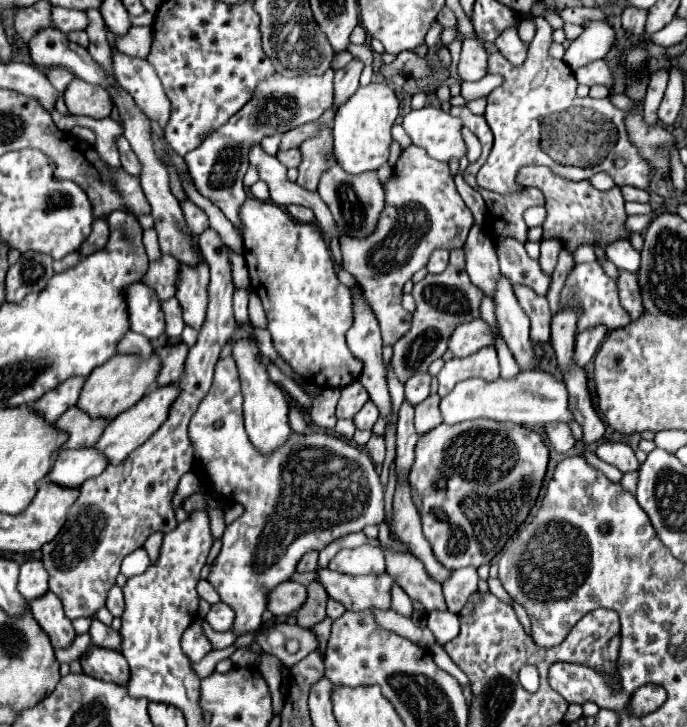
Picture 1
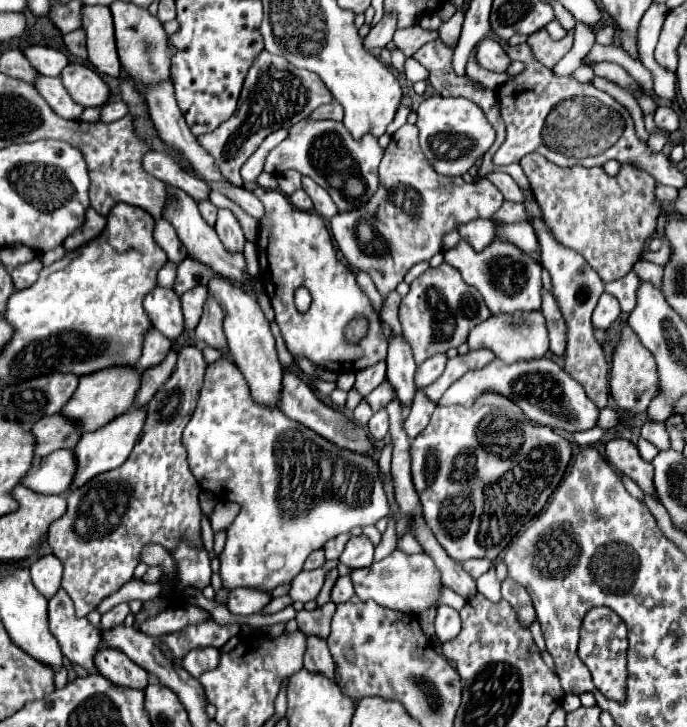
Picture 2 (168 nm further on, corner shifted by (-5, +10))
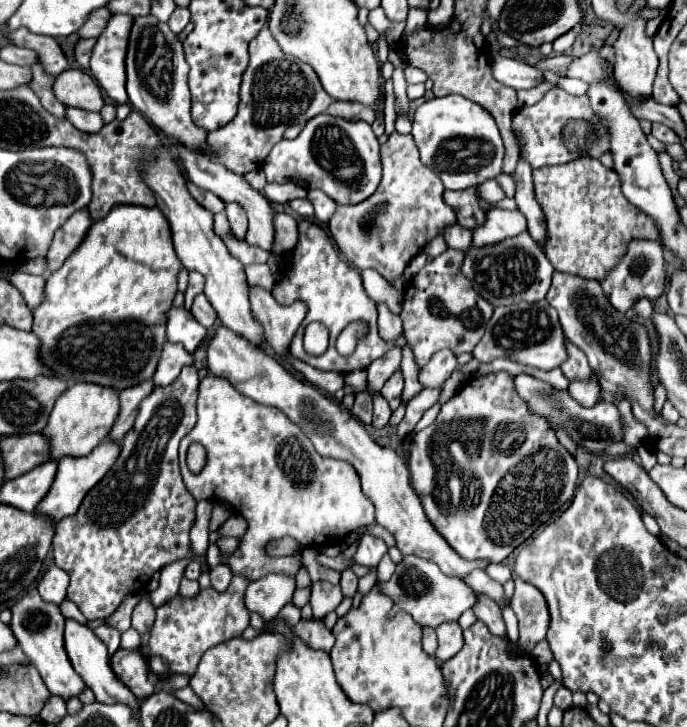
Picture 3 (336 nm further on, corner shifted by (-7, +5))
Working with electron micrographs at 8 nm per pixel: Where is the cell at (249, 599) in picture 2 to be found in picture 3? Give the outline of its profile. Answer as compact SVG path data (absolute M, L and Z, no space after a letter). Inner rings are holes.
M265 575L253 581L245 591L245 605L249 611L259 613L265 621L271 621L293 599L297 589L293 575Z

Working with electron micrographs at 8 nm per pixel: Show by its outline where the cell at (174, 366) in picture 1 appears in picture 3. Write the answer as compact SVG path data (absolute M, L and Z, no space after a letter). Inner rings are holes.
M147 381L147 383L141 383L139 387L129 387L127 391L121 391L119 393L121 409L119 409L117 421L113 423L113 427L109 431L109 441L119 443L123 439L123 435L133 427L133 421L135 421L135 415L137 415L137 409L139 409L139 403L141 403L143 397L147 397L153 391L153 387L155 385L151 381Z

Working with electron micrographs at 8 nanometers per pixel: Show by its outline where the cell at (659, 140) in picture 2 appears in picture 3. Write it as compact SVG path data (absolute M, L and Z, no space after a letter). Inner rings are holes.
M579 157L563 165L535 169L533 189L547 223L543 249L555 271L601 281L615 261L619 261L629 239L659 237L659 233L655 233L655 223L651 223L651 219L647 219L637 207L627 203L619 187L619 177L601 165L599 159Z

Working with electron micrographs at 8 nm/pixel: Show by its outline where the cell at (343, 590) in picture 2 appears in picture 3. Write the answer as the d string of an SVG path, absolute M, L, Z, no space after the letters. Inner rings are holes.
M343 571L341 573L341 587L343 587L343 595L345 597L353 597L355 595L355 591L357 591L357 581L359 581L359 577L353 573L353 571Z

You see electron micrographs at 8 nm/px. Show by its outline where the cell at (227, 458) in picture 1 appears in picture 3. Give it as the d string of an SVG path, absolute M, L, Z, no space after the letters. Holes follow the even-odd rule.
M207 375L199 385L199 401L197 401L197 425L191 433L187 433L181 439L179 445L179 465L181 475L185 481L185 487L189 493L197 499L210 499L217 497L221 501L231 503L239 513L247 519L247 533L241 537L239 549L229 557L229 567L235 575L247 575L251 581L261 579L269 573L287 573L295 575L299 571L299 553L291 557L269 557L265 553L265 545L271 539L279 537L293 537L299 541L299 545L313 547L323 545L329 541L343 541L349 533L353 533L357 527L373 525L375 523L375 507L371 507L371 501L363 495L359 487L359 475L355 467L347 461L321 457L313 443L305 437L305 433L289 421L289 417L275 407L259 405L251 397L239 393L227 379ZM191 443L201 443L207 449L207 465L199 475L193 475L187 469L185 455L187 447Z

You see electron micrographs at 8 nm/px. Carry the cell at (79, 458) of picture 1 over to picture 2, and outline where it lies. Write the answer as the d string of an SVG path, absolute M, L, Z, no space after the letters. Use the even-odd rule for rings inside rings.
M55 450L53 454L39 458L21 484L41 494L63 494L71 488L75 472L77 458L73 450Z

